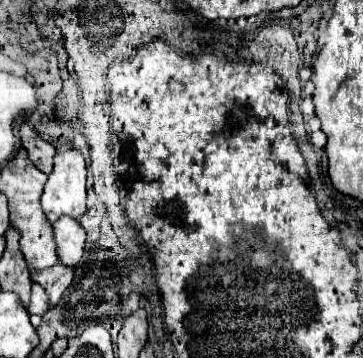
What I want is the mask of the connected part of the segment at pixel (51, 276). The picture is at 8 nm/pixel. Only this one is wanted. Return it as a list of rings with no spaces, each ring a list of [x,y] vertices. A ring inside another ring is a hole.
[[[57,263],[51,269],[44,269],[35,275],[35,283],[39,283],[47,291],[51,307],[61,299],[63,291],[71,285],[71,281],[73,281],[73,269],[61,265],[61,263]]]

